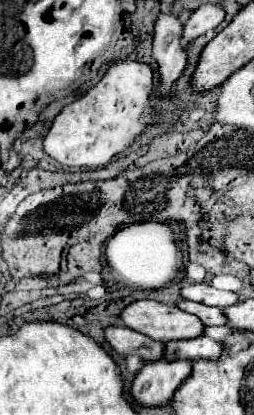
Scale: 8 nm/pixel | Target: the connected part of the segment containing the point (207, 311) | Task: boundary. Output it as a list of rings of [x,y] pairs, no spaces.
[[[178,302],[180,310],[186,310],[186,312],[192,312],[194,316],[198,316],[206,326],[214,326],[214,324],[226,324],[226,316],[224,316],[224,310],[218,308],[218,306],[204,306],[200,302]]]

